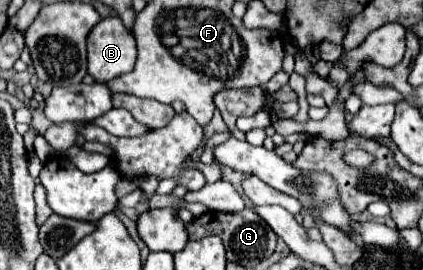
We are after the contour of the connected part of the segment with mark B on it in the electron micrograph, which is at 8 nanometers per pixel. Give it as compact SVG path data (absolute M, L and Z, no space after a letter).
M107 17L101 19L87 37L87 51L89 51L89 75L95 77L99 83L111 81L111 77L119 77L123 73L129 73L135 65L137 57L137 45L131 31L125 29L119 17Z

